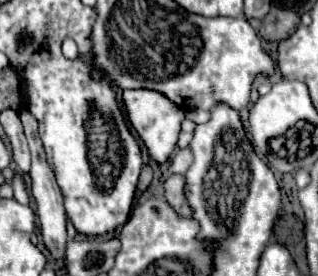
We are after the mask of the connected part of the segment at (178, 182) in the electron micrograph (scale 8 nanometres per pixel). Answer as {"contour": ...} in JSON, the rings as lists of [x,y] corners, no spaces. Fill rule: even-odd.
{"contour":[[[169,176],[163,184],[163,198],[165,202],[181,216],[181,218],[189,218],[191,210],[187,206],[187,200],[183,198],[183,176]]]}

